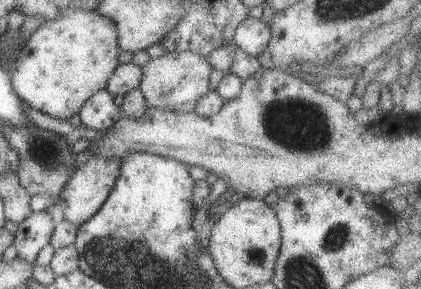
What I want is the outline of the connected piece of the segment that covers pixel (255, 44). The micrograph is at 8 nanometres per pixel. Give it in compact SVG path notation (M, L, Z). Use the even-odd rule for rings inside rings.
M248 16L235 29L233 43L248 55L260 55L271 41L271 29L264 19Z

